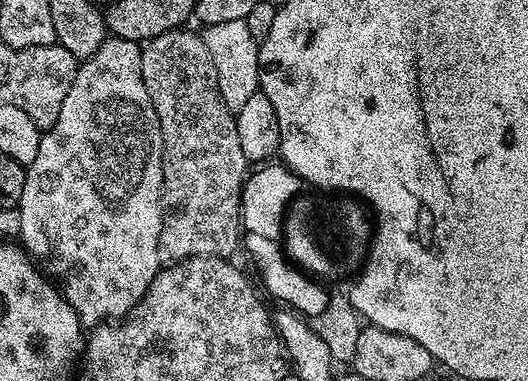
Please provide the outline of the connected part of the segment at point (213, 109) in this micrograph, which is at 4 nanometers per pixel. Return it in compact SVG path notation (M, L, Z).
M189 27L167 31L155 39L144 42L141 50L141 66L143 67L143 79L148 84L151 103L155 107L155 115L159 119L163 135L163 187L161 188L161 234L159 235L161 260L165 263L176 263L192 257L232 258L234 256L232 253L236 251L237 247L239 249L239 242L243 237L241 191L247 176L247 162L243 155L243 147L239 144L236 116L225 106L219 95L219 83L215 75L215 67L211 63L211 55L205 46L205 38L200 32L192 33Z

